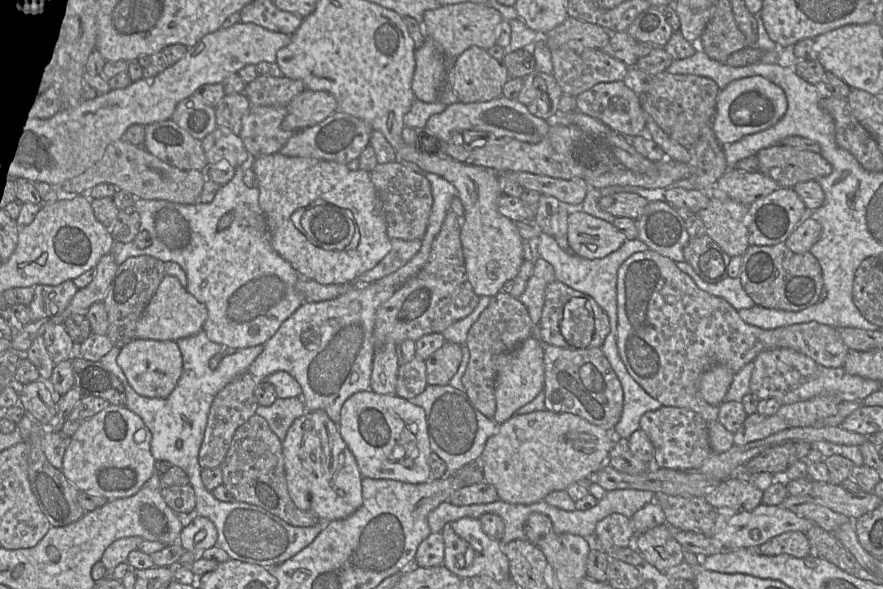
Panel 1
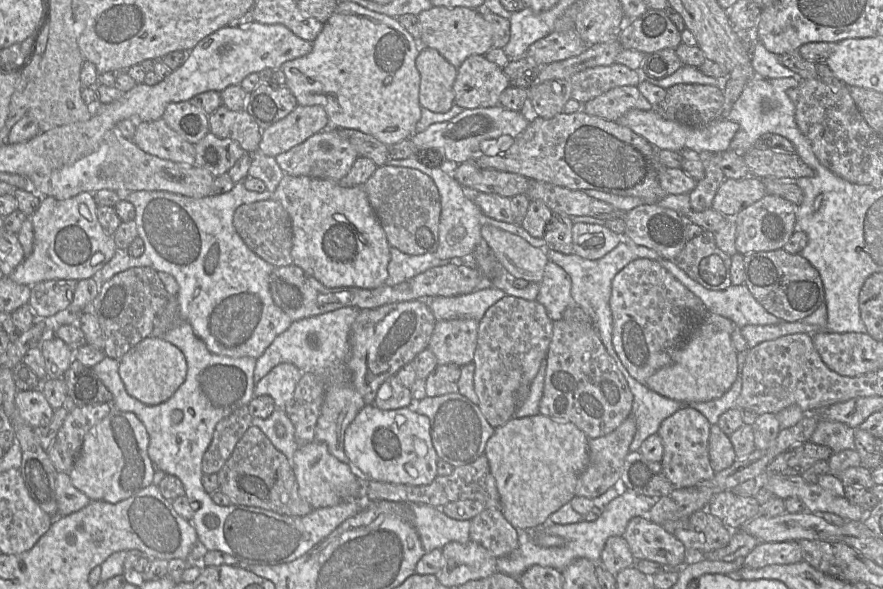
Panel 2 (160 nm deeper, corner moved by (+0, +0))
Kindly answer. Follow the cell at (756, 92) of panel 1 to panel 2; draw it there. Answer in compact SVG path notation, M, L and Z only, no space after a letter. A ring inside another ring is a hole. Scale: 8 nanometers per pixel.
M638 109L629 110L617 122L642 136L658 150L666 149L678 152L684 149L691 149L697 153L704 151L725 152L729 150L730 142L739 129L736 122L725 118L717 119L701 128L694 128L666 120L653 110L643 111Z

